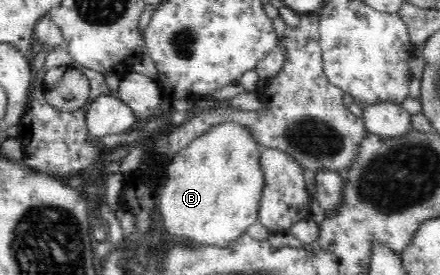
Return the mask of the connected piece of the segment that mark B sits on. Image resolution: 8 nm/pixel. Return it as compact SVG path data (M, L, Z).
M223 120L176 152L165 167L165 181L158 191L158 208L165 229L186 242L231 244L258 219L265 183L259 161L261 148L247 124Z

